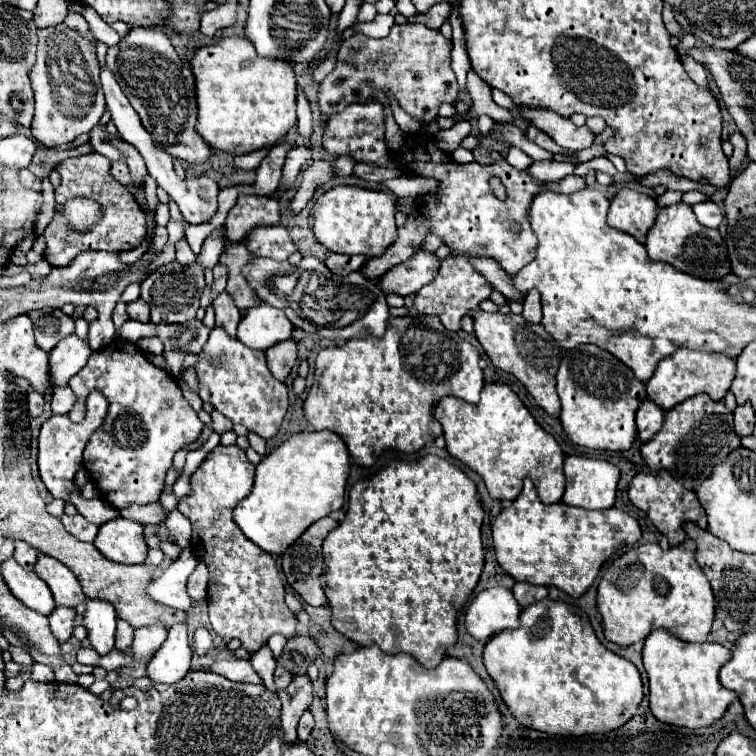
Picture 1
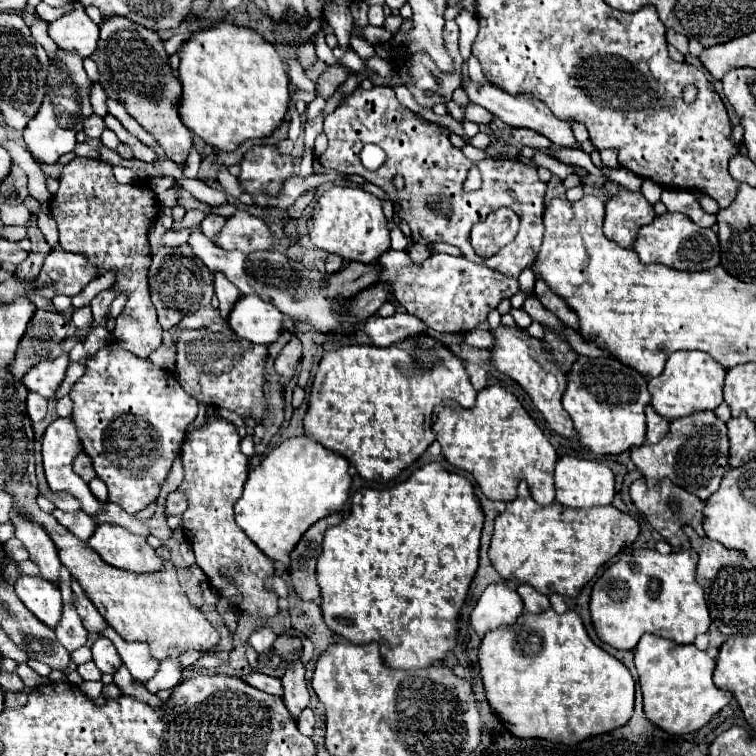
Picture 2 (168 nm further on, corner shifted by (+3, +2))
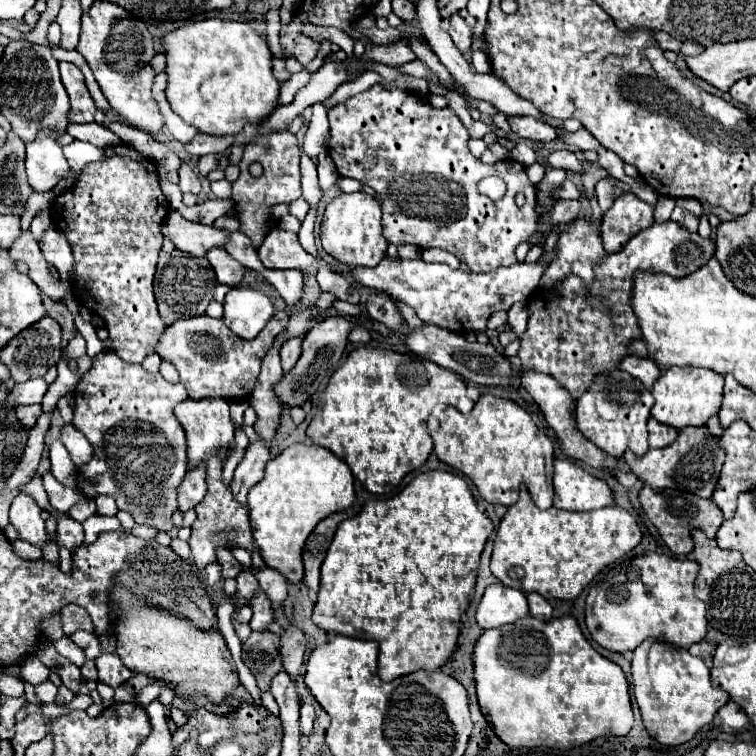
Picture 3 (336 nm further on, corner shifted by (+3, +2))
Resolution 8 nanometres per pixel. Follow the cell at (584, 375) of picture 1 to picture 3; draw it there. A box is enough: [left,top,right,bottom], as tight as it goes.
[576,369,654,457]

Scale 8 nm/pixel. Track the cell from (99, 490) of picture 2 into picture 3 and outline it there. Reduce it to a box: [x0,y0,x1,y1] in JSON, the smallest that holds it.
[94,495,118,515]

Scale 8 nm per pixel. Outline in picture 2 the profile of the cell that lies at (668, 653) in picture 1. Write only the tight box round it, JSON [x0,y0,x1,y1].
[634,633,732,735]

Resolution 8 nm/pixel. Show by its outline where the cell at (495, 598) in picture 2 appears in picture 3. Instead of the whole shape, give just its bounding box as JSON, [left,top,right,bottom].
[476,583,528,629]

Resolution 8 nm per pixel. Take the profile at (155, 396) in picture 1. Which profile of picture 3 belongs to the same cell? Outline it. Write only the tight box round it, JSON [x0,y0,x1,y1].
[74,351,188,531]

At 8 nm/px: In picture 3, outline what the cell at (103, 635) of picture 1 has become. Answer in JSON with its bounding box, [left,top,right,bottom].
[96,651,132,687]

